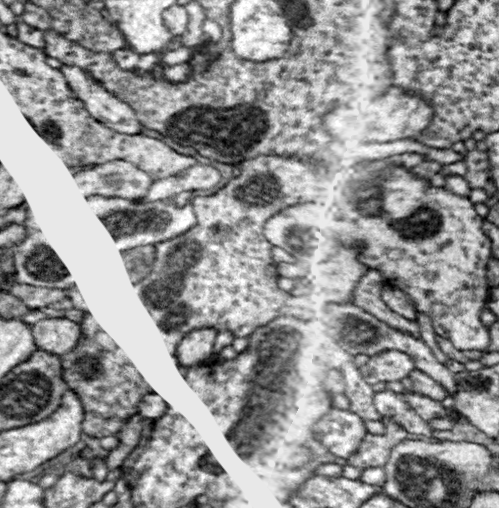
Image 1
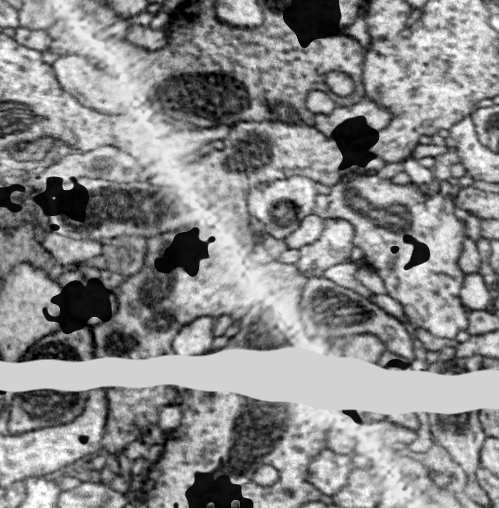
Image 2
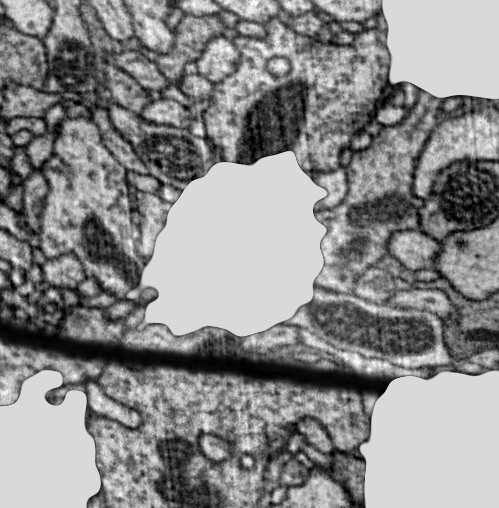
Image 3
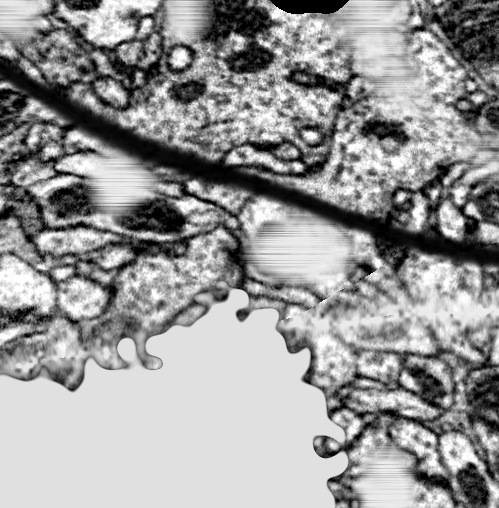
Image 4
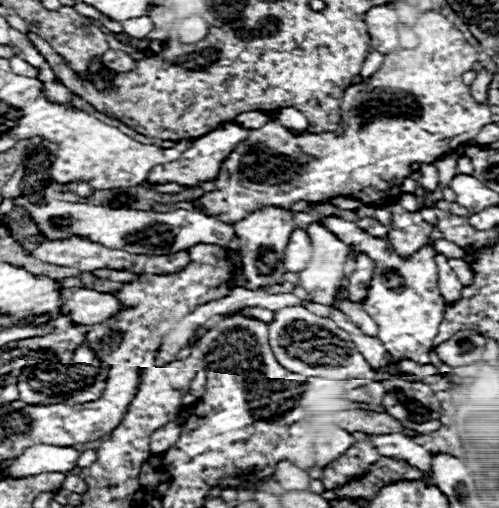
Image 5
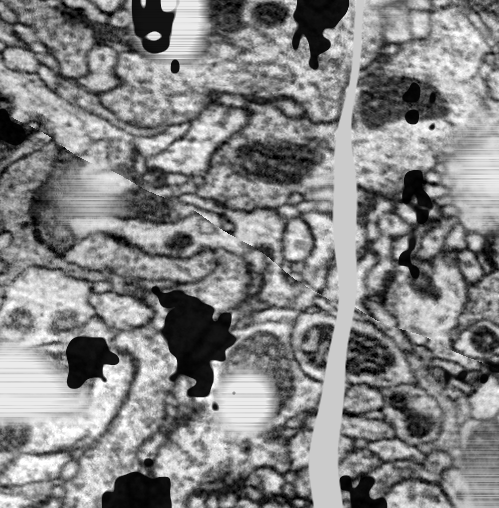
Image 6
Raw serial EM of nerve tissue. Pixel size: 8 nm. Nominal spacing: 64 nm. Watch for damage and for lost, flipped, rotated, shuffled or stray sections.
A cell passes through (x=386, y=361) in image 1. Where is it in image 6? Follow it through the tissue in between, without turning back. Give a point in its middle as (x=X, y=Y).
(x=360, y=399)

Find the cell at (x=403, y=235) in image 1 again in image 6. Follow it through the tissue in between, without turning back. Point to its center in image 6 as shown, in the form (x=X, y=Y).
(x=427, y=297)

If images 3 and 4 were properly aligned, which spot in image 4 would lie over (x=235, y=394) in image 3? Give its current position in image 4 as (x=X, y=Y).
(x=202, y=122)

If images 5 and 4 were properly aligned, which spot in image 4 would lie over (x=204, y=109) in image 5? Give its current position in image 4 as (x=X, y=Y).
(x=190, y=145)

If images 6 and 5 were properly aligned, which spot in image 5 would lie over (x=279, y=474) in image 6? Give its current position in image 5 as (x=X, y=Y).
(x=300, y=466)

